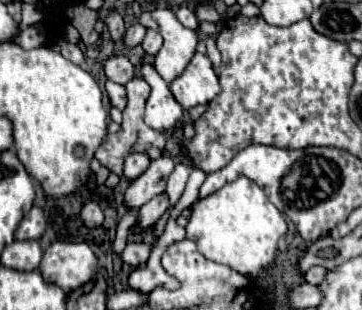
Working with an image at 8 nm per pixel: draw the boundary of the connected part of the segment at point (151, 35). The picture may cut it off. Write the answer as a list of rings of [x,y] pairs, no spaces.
[[[146,30],[146,38],[142,40],[142,44],[140,44],[142,48],[144,48],[144,52],[146,54],[150,54],[150,56],[154,56],[154,54],[158,54],[158,50],[162,48],[162,36],[156,32],[156,30]]]

